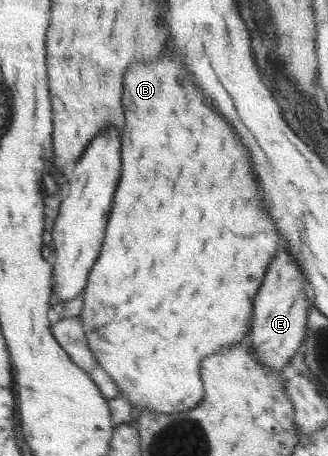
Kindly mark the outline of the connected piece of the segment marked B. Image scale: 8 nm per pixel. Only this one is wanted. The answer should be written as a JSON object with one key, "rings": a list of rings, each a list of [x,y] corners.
{"rings":[[[165,45],[159,58],[153,63],[133,63],[125,73],[122,86],[121,102],[125,115],[125,128],[121,132],[121,176],[115,189],[102,249],[88,275],[88,283],[82,294],[83,307],[78,317],[84,324],[89,350],[92,351],[98,365],[112,377],[112,382],[116,384],[122,397],[132,405],[135,419],[138,418],[138,412],[143,409],[176,415],[176,411],[186,411],[196,407],[204,397],[200,373],[202,360],[218,351],[224,351],[230,345],[236,345],[249,331],[254,311],[253,299],[260,290],[270,263],[282,245],[281,235],[277,232],[273,219],[269,217],[265,207],[264,209],[260,207],[262,198],[259,193],[259,183],[250,173],[252,169],[250,163],[246,163],[248,161],[246,149],[240,145],[232,127],[212,109],[206,107],[206,103],[200,97],[201,91],[191,81],[189,71],[183,67],[177,53],[170,52],[168,45]]]}

